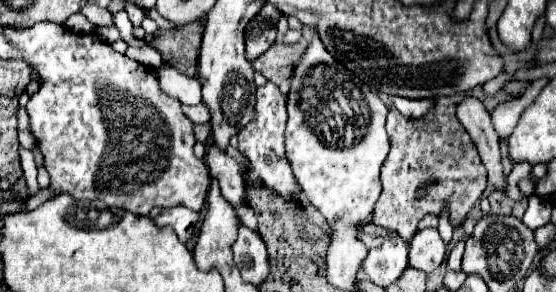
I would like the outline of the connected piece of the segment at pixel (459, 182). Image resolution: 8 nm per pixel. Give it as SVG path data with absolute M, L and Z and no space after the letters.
M460 94L454 96L440 96L436 100L435 112L429 113L419 119L404 118L400 112L391 104L388 106L386 130L390 136L390 151L381 167L382 196L374 208L374 224L384 226L388 230L396 230L406 242L412 240L412 236L418 230L418 222L426 214L440 214L442 206L450 204L450 222L454 228L462 224L466 214L472 210L472 206L480 200L480 196L486 190L486 168L474 150L474 144L464 130L464 126L458 122L454 108L460 102Z

